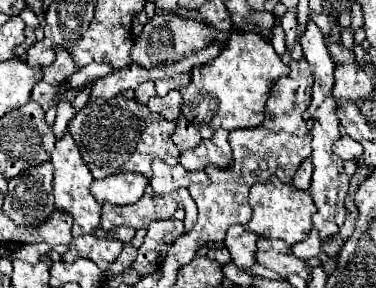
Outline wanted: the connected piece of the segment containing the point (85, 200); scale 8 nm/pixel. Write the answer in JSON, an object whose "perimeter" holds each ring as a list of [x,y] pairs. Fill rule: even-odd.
{"perimeter":[[[64,133],[64,137],[56,141],[56,147],[52,151],[52,165],[54,165],[54,197],[56,197],[54,205],[58,211],[72,215],[74,219],[71,228],[72,237],[94,233],[94,229],[100,225],[102,207],[96,203],[96,199],[90,193],[90,185],[94,179],[88,173],[88,167],[84,165],[80,151],[72,141],[72,137],[68,137],[68,133]]]}

